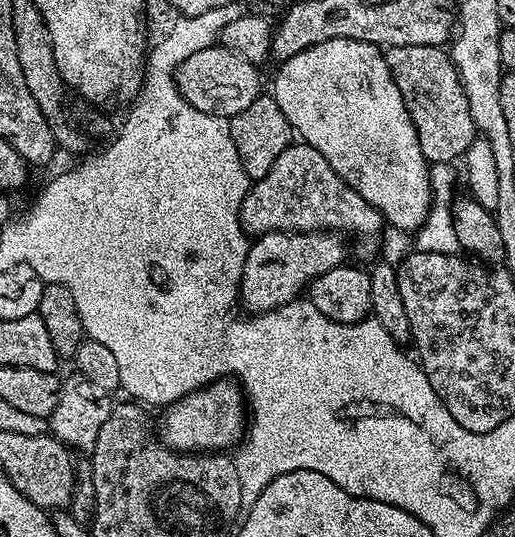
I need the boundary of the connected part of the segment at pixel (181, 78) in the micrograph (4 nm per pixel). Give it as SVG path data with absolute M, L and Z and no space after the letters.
M213 45L206 49L198 49L191 57L186 57L180 66L176 68L176 88L182 93L182 97L194 109L211 115L223 115L231 117L242 113L246 105L259 99L262 94L260 88L260 75L257 64L246 61L236 51L231 51L219 45Z

